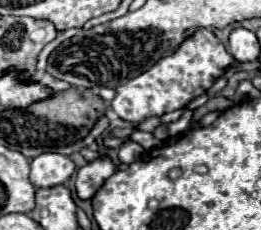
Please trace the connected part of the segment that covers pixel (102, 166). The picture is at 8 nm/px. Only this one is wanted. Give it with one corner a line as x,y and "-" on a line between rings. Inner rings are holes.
98,157
96,161
82,167
76,175
76,191
80,199
90,199
104,185
108,177
116,173
116,167
108,157

